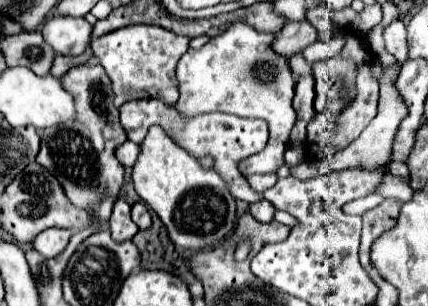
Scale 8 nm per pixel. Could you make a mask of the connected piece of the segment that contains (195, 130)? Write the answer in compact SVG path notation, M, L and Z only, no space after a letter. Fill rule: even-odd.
M146 98L146 100L130 100L126 104L120 106L120 122L126 130L128 140L142 144L142 140L146 138L146 132L150 130L150 126L158 124L162 126L162 130L182 148L190 150L196 158L200 156L210 156L214 160L214 168L218 172L222 172L226 184L230 186L230 194L238 200L244 200L248 204L260 202L262 194L258 194L256 190L250 188L248 180L240 174L238 170L238 162L260 152L266 142L268 142L268 126L264 120L252 120L252 118L240 118L240 116L232 116L232 114L198 114L198 116L182 116L176 106L166 104L160 98Z

